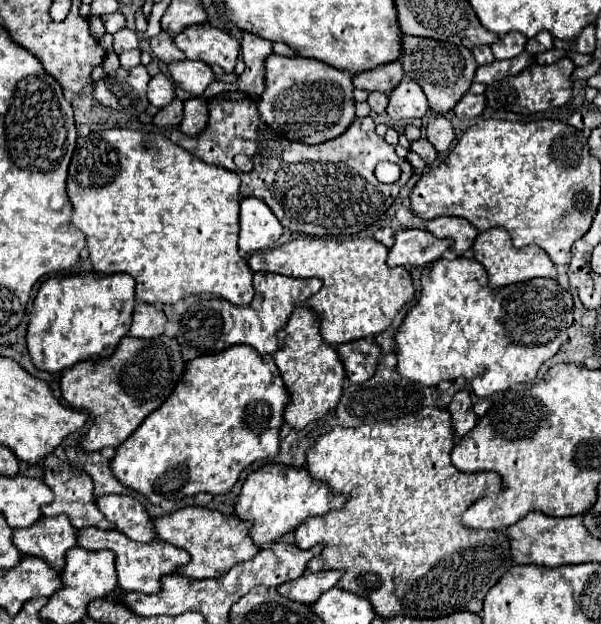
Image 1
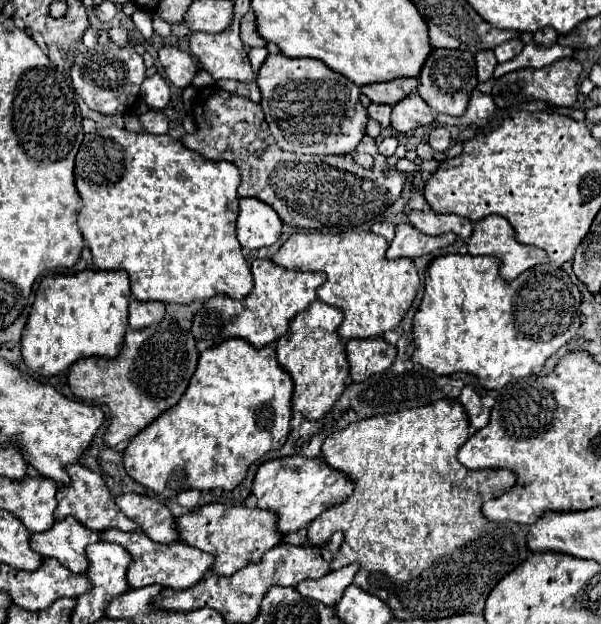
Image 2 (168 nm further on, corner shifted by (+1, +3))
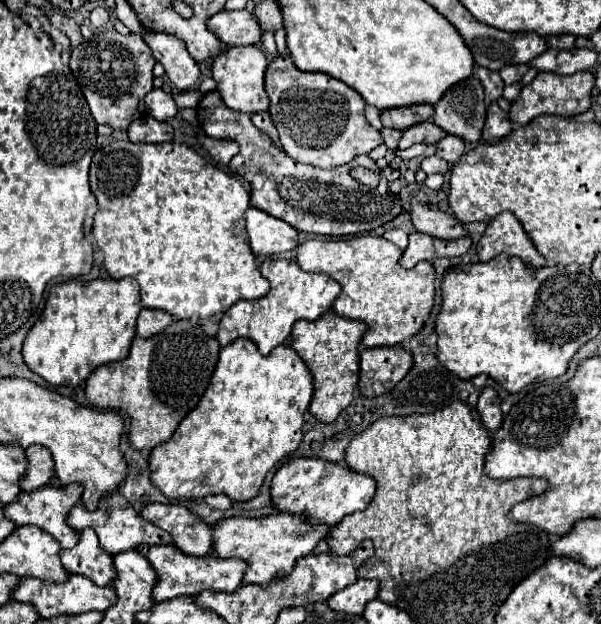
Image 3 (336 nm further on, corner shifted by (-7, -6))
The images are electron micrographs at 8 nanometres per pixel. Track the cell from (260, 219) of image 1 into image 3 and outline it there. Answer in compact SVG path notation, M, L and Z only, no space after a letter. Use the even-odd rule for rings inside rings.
M255 207L247 209L245 219L253 255L277 255L297 247L299 233L289 223Z

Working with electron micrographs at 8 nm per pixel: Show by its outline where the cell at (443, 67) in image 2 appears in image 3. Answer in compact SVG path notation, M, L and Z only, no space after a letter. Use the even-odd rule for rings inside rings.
M471 75L455 83L435 105L433 121L447 133L475 143L481 139L487 105L483 101L481 81Z

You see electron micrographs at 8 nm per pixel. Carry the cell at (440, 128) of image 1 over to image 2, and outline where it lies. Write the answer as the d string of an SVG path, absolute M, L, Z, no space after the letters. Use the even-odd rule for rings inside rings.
M437 126L437 128L433 128L431 134L429 134L429 144L431 144L431 148L437 150L437 152L445 152L445 150L451 146L451 142L453 142L451 132L449 132L449 128L445 128L445 126Z

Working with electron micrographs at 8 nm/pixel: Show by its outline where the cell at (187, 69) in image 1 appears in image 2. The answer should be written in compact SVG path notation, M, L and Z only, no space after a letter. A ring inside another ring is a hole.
M165 44L159 48L159 62L171 84L175 84L177 88L191 86L191 80L197 74L197 66L195 66L191 54Z

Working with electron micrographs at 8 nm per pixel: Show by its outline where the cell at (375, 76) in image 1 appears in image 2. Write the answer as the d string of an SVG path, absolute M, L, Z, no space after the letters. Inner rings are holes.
M399 78L399 80L391 80L391 82L379 82L379 84L371 84L371 86L363 86L361 92L371 102L395 106L397 102L407 98L411 92L415 92L415 88L417 88L417 80Z

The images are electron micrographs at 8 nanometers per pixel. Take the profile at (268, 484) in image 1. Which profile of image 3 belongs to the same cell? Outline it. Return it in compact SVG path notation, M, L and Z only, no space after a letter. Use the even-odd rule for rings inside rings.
M299 457L283 463L271 481L271 501L277 511L303 515L311 525L337 525L345 515L363 511L371 503L373 495L375 481L371 477L355 473L343 465L311 457Z

